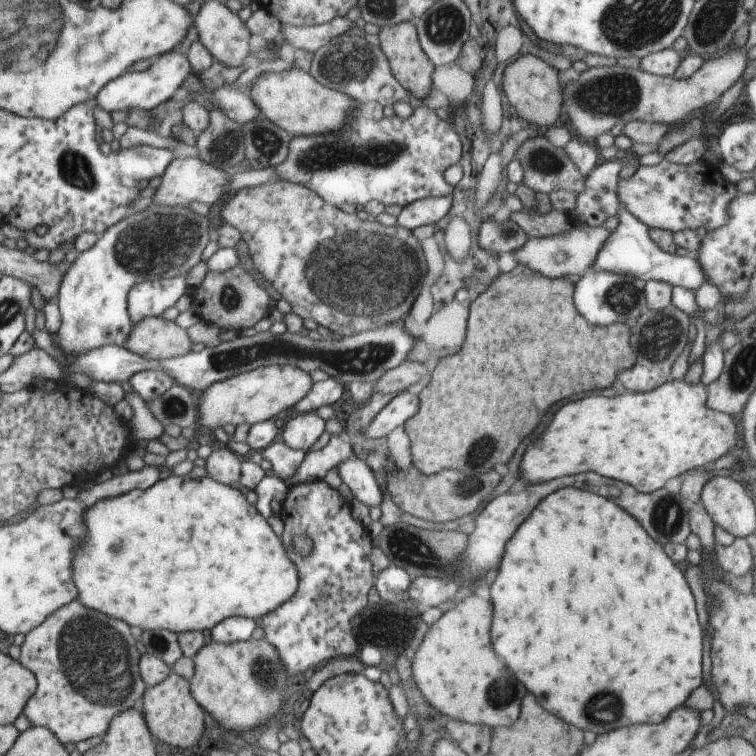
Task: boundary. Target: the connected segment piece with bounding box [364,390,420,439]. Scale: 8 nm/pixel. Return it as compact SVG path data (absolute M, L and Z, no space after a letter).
M407 390L402 391L378 412L364 431L364 435L373 439L388 436L395 428L402 427L409 418L412 418L419 408L419 395Z

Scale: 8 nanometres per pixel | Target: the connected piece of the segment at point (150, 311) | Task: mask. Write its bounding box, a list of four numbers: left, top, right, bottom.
[128,275,186,325]

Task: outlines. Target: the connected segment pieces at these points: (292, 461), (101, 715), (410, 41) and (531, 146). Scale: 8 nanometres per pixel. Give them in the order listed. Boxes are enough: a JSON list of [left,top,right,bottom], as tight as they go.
[[261,438,306,485],[19,598,146,747],[378,21,436,99],[514,136,585,196]]

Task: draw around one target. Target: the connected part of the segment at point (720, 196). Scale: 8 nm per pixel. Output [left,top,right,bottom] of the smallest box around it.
[613,159,740,233]

